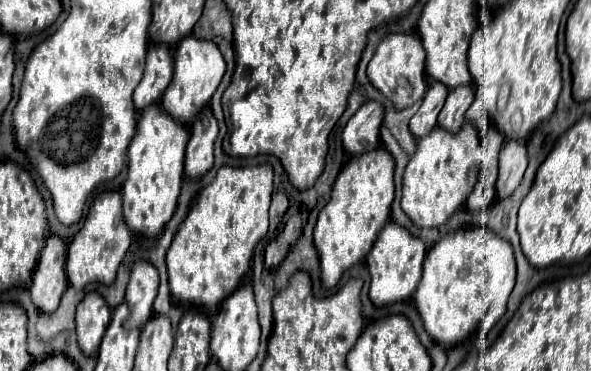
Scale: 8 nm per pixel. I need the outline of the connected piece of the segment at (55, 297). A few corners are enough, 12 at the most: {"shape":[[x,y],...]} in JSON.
{"shape":[[47,237],[29,289],[41,313],[53,313],[67,289],[67,245]]}

